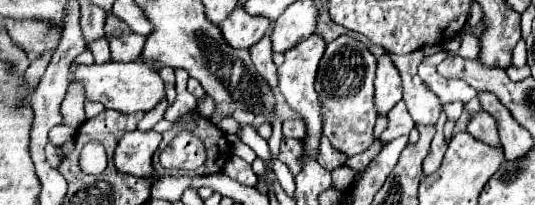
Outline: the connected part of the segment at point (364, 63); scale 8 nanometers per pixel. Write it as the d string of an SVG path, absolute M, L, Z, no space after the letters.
M339 36L327 44L325 54L319 62L315 90L321 100L323 114L323 134L331 140L333 148L353 156L365 152L373 144L373 80L375 80L377 60L375 56L357 40L349 36Z

